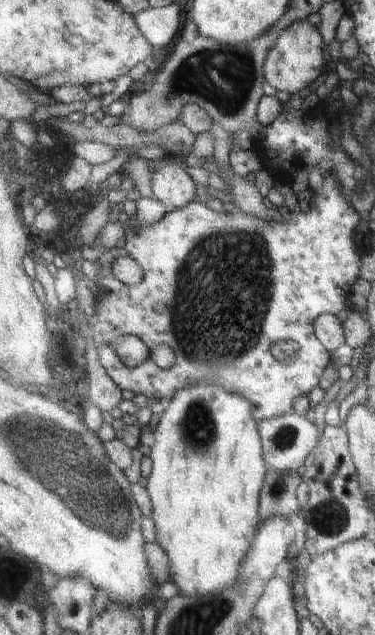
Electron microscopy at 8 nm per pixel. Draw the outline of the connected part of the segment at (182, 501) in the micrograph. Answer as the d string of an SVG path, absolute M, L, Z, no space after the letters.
M206 383L192 385L174 398L163 398L161 404L165 410L152 430L152 470L146 486L154 504L151 518L157 533L156 541L170 556L172 580L182 588L182 594L215 595L226 586L235 586L260 530L260 500L268 474L263 436L256 424L252 403L227 388Z

